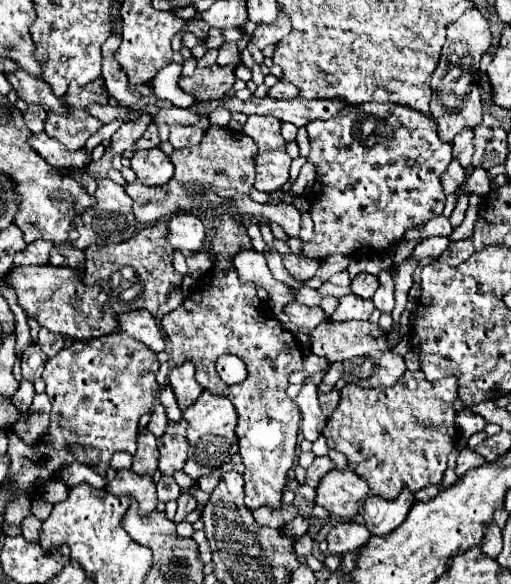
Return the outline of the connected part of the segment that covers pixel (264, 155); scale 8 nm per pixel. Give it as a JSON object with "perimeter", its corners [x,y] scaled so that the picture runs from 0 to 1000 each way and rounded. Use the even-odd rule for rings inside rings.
{"perimeter":[[[487,199],[476,216],[483,233],[491,233],[507,253],[499,274],[499,322],[511,329],[546,325],[566,308],[569,271],[558,260],[558,240],[546,216],[550,209],[534,199]]]}

